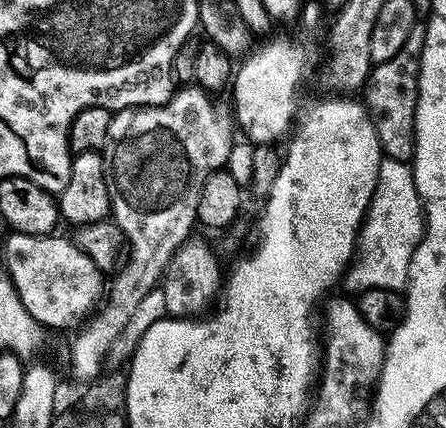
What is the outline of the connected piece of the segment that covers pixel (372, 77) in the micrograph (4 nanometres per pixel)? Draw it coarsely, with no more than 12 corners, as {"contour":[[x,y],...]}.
{"contour":[[425,25],[360,90],[383,155],[413,163]]}

